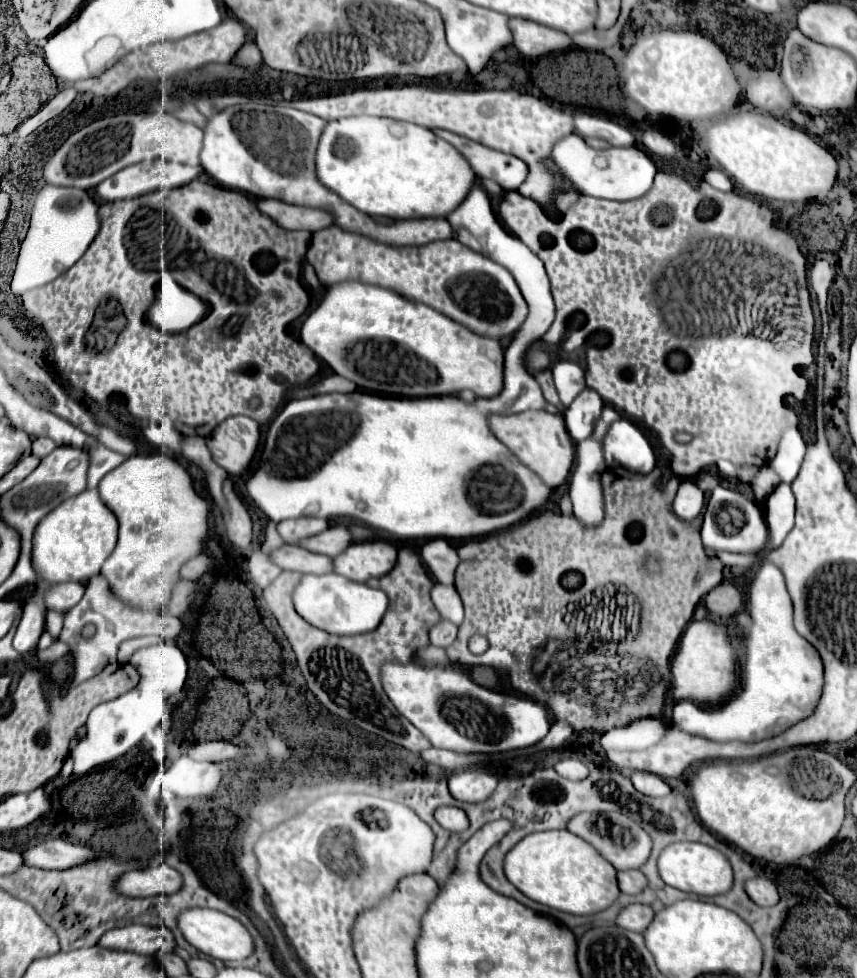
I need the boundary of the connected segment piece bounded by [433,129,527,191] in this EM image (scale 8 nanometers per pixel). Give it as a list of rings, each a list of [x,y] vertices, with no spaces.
[[[433,129],[433,133],[451,143],[471,163],[471,169],[477,177],[489,177],[507,191],[517,189],[525,181],[527,163],[523,163],[519,157],[487,149],[471,139],[459,137],[443,129]]]

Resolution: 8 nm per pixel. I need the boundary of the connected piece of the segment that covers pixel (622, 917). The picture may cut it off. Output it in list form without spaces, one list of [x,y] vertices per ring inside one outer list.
[[[631,903],[627,907],[623,907],[615,919],[615,925],[627,929],[627,931],[635,931],[635,933],[643,933],[647,929],[647,925],[653,919],[653,909],[649,905],[641,905],[641,903]]]

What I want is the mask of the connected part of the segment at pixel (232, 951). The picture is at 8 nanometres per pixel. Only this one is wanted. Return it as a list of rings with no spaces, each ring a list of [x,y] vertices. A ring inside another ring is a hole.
[[[205,907],[185,909],[177,917],[177,927],[189,945],[193,945],[201,953],[221,959],[221,961],[241,961],[241,949],[247,949],[247,957],[253,951],[253,939],[245,931],[245,927],[237,919],[233,919],[221,911],[215,911],[215,909],[205,909]],[[213,917],[217,917],[217,919],[213,919]]]

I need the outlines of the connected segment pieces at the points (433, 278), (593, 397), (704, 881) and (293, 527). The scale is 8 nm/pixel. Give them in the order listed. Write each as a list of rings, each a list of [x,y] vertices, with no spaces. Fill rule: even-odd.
[[[331,225],[313,233],[307,261],[325,287],[343,279],[383,285],[407,299],[433,307],[473,333],[489,339],[501,341],[511,337],[527,319],[527,303],[513,275],[503,265],[465,247],[457,239],[433,241],[419,247],[395,247]]]
[[[585,389],[583,393],[579,393],[579,397],[575,397],[571,407],[563,413],[567,431],[577,443],[593,435],[593,427],[599,421],[603,407],[605,407],[603,399],[593,389]]]
[[[681,841],[681,843],[667,845],[657,859],[657,869],[659,869],[661,879],[669,887],[675,887],[675,889],[681,889],[687,893],[705,895],[705,897],[721,895],[723,891],[729,891],[731,883],[733,883],[733,871],[731,871],[731,865],[727,863],[727,857],[703,843]]]
[[[299,517],[299,519],[289,519],[289,521],[281,521],[277,525],[279,535],[283,537],[285,543],[297,543],[303,537],[311,537],[315,533],[321,533],[323,529],[327,529],[327,521],[323,519],[307,519],[307,517]],[[301,529],[313,529],[313,531],[301,531]]]

